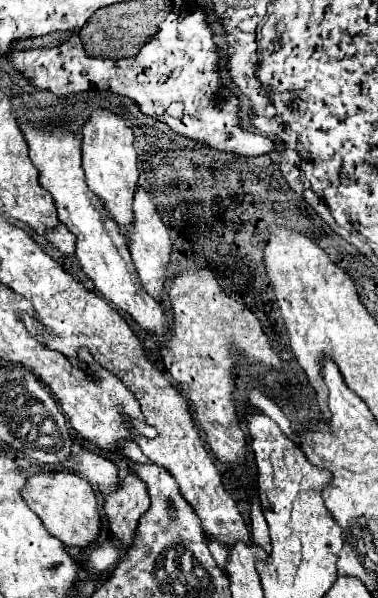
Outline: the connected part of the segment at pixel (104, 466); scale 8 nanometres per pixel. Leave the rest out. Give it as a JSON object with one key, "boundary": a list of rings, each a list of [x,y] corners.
{"boundary":[[[80,449],[76,455],[72,455],[72,459],[68,463],[64,463],[68,469],[72,469],[74,473],[90,479],[90,485],[94,485],[94,489],[106,499],[110,493],[114,493],[114,489],[118,489],[118,467],[108,461],[98,457],[92,451]]]}

